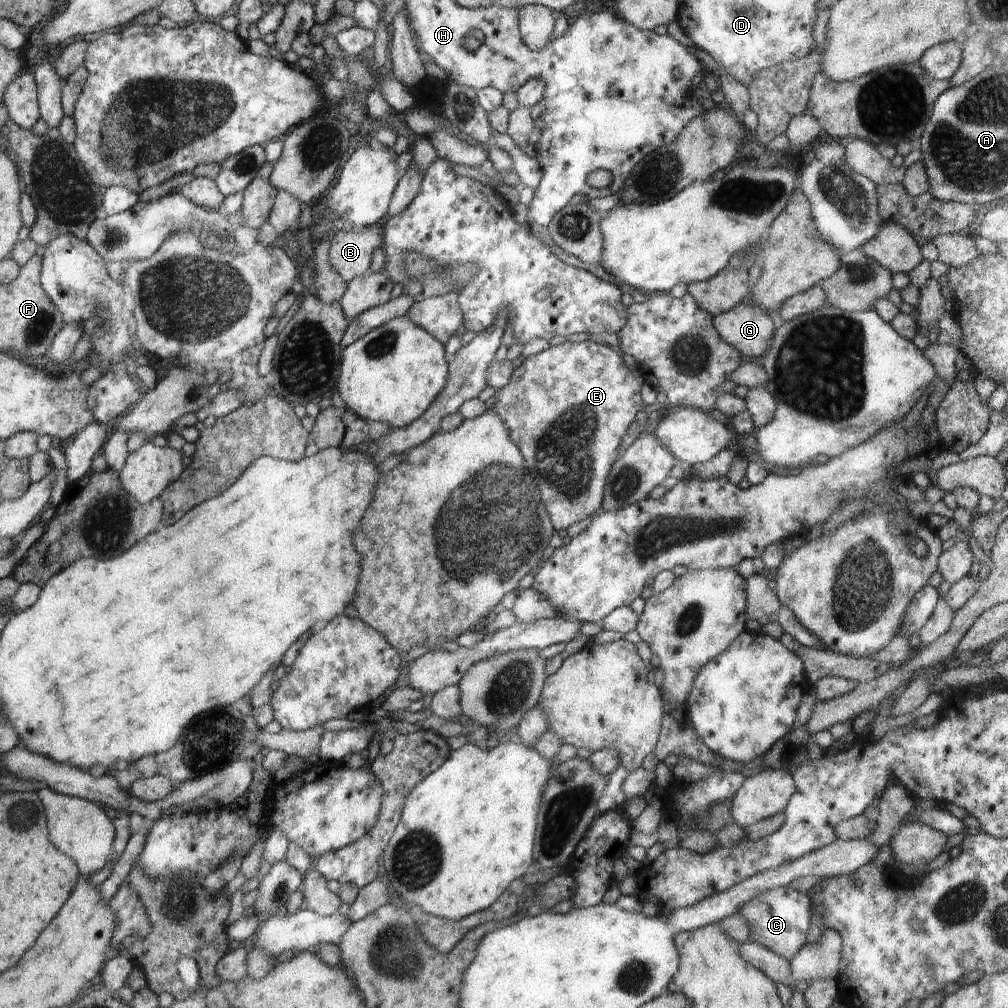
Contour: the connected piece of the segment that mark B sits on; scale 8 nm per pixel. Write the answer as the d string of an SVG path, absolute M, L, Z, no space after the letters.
M378 224L347 232L332 231L329 261L346 282L370 272L372 252L382 246L382 228Z

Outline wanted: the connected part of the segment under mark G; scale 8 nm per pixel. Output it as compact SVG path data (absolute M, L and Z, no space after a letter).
M748 301L738 303L729 311L713 315L713 323L714 328L723 340L730 346L737 348L745 360L757 361L756 358L762 359L765 352L772 346L770 342L772 342L773 334L775 333L772 319L770 319L768 312L756 304Z

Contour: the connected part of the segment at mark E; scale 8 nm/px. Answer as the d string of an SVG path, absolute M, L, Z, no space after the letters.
M566 341L564 344L557 346L549 346L542 352L526 357L524 362L514 369L510 382L498 390L496 397L490 403L497 415L501 416L503 424L507 426L507 430L514 444L518 445L520 452L525 460L525 465L531 470L533 479L537 482L539 491L546 510L548 511L551 523L555 530L560 530L572 526L575 522L580 522L588 516L594 516L603 504L603 490L608 476L611 472L612 465L622 456L619 450L622 438L626 434L628 427L632 424L634 417L640 409L644 408L643 400L641 399L641 386L645 382L641 373L636 370L632 371L622 361L621 352L606 342L597 343L595 341L571 342Z

